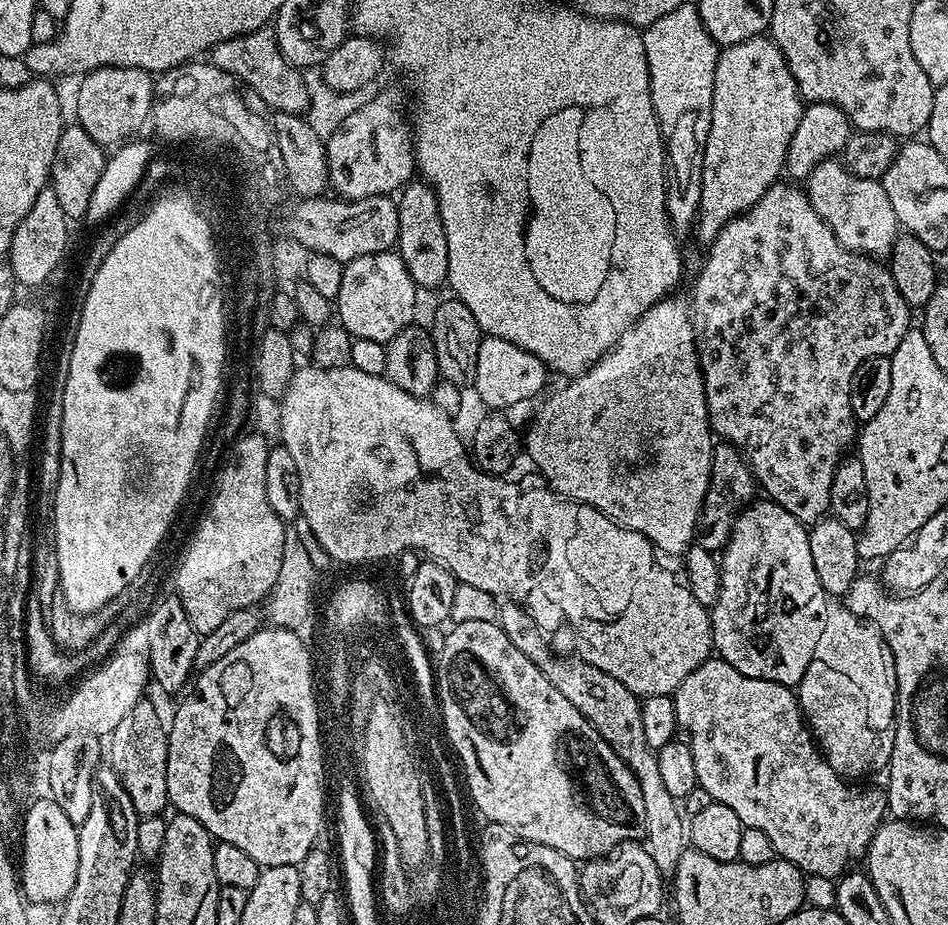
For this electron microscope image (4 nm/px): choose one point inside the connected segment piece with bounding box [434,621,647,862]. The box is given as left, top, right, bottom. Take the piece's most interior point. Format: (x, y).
(533, 764)

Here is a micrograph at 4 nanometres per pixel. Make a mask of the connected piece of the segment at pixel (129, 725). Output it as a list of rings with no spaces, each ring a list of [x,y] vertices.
[[[142,698],[132,710],[122,717],[122,722],[114,726],[106,740],[107,763],[118,774],[130,802],[134,802],[137,817],[156,816],[163,808],[169,807],[166,790],[166,762],[168,761],[168,728],[166,720],[148,701]]]

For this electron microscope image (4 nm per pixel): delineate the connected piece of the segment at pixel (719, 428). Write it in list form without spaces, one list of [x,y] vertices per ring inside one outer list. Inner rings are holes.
[[[784,183],[772,184],[770,190],[762,194],[762,198],[749,212],[735,216],[729,224],[722,226],[718,238],[707,245],[700,272],[694,277],[696,285],[692,288],[690,303],[696,353],[700,356],[700,369],[706,386],[708,422],[712,425],[713,433],[744,454],[744,459],[752,468],[752,475],[756,477],[757,485],[763,491],[764,488],[768,491],[765,493],[775,504],[790,510],[790,514],[794,514],[794,518],[798,518],[805,526],[811,526],[829,515],[830,488],[834,482],[836,467],[849,455],[848,447],[851,444],[853,447],[858,440],[858,421],[850,406],[854,374],[858,366],[862,366],[862,362],[875,356],[891,357],[892,352],[898,350],[898,342],[902,342],[902,338],[910,330],[910,309],[902,294],[898,294],[898,286],[894,286],[894,278],[887,267],[879,259],[843,248],[838,238],[834,238],[834,230],[830,230],[830,226],[822,222],[818,210],[810,206],[807,191],[795,183]]]

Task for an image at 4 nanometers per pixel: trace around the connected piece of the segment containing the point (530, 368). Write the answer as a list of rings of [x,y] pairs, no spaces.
[[[484,336],[478,346],[478,370],[474,391],[488,410],[504,410],[515,404],[524,404],[532,400],[544,388],[550,377],[550,369],[543,364],[530,350],[522,350],[522,346],[514,346],[514,342],[506,342],[502,338]]]

